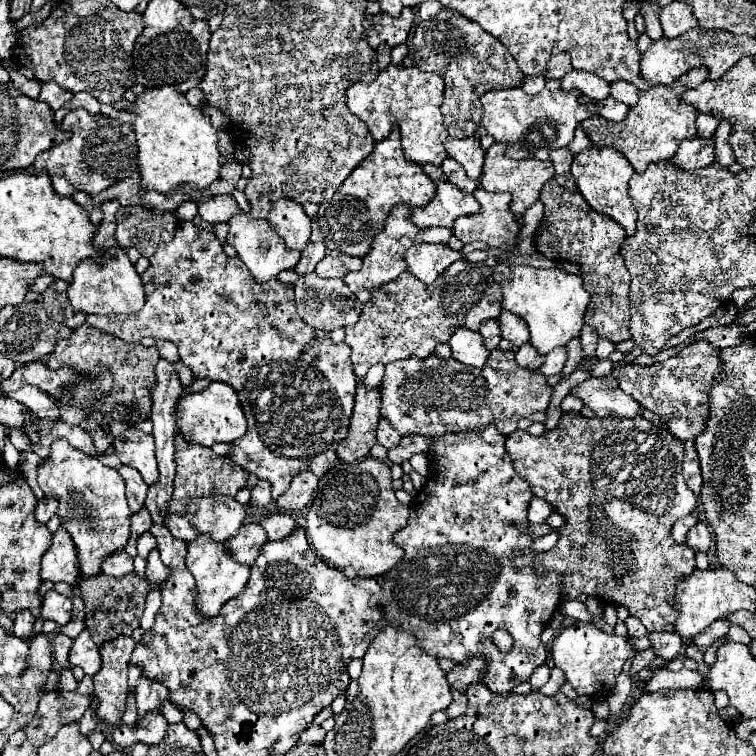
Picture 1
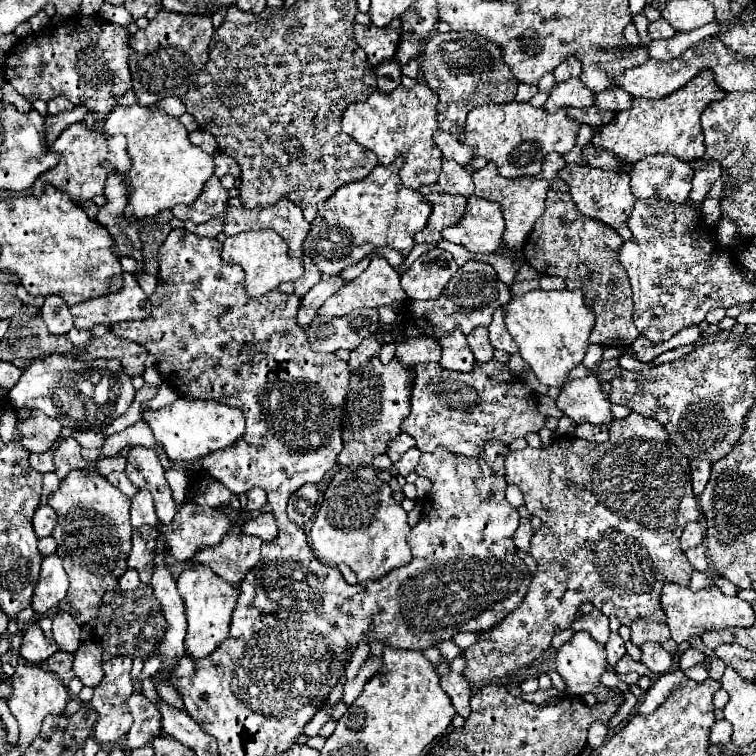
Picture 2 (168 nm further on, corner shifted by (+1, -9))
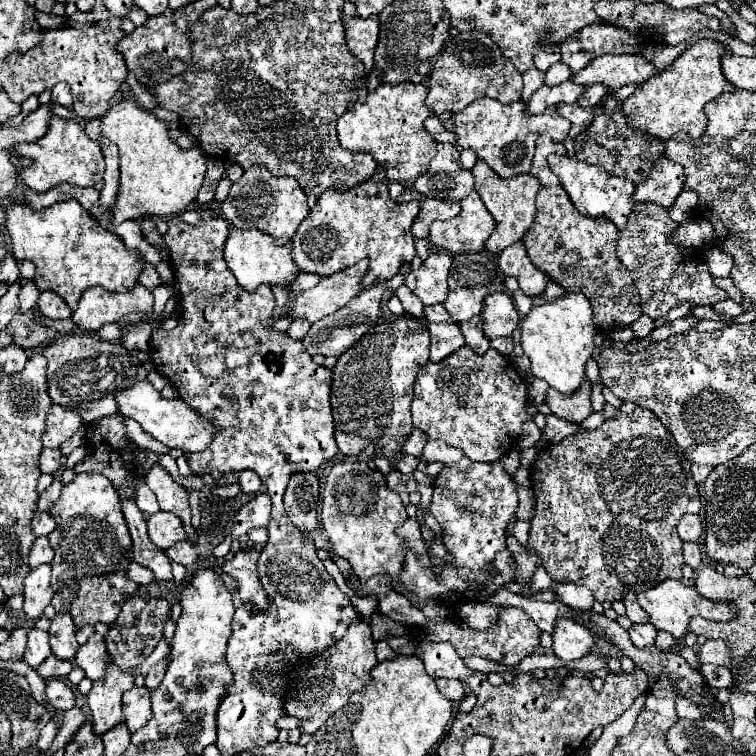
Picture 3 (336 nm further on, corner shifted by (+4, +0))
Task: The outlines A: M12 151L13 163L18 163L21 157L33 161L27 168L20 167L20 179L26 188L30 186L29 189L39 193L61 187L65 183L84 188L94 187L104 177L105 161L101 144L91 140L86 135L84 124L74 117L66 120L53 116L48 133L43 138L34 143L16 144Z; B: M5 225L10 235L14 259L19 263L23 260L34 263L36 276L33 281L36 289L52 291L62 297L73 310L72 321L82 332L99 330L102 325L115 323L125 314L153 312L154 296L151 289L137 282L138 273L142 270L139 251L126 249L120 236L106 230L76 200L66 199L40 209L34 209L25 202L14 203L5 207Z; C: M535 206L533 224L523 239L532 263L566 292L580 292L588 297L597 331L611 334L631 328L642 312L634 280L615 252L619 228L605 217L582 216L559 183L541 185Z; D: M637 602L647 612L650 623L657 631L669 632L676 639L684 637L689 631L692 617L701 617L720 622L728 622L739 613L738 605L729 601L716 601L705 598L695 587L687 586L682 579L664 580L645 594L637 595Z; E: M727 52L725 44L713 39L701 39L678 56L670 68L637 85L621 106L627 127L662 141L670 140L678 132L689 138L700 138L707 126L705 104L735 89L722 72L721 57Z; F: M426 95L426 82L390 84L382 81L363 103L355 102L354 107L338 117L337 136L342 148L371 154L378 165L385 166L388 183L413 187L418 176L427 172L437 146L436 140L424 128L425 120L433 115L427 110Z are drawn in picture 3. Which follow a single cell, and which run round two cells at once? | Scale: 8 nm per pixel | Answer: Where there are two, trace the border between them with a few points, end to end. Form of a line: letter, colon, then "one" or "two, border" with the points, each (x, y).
A: one
B: two, border (137, 283), (123, 292), (115, 292), (99, 285), (88, 287), (78, 297), (73, 311)
C: one
D: one
E: one
F: one

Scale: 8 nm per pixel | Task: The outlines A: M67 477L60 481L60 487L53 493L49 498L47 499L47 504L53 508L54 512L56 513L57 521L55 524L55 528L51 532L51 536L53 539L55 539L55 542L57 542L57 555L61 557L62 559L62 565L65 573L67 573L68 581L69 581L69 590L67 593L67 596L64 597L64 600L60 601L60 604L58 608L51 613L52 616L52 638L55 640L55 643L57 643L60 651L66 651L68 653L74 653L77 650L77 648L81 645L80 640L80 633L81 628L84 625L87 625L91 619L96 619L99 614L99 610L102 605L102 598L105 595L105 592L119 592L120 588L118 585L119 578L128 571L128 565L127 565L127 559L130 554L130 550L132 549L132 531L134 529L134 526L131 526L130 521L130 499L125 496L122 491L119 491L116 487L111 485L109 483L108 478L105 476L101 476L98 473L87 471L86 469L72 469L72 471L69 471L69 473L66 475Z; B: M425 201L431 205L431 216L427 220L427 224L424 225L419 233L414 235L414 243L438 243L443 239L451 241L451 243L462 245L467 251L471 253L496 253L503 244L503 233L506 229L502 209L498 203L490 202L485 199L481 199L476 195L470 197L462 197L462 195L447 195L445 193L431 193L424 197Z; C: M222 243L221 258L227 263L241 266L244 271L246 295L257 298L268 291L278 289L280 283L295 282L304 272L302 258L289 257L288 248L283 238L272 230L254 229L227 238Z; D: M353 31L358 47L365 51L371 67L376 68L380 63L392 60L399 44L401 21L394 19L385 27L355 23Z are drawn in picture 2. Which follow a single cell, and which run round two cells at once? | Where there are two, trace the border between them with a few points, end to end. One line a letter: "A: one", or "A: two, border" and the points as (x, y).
A: two, border (57, 609), (67, 610), (80, 628)
B: two, border (466, 198), (464, 212), (455, 224), (447, 226), (441, 232), (443, 238)
C: one
D: one

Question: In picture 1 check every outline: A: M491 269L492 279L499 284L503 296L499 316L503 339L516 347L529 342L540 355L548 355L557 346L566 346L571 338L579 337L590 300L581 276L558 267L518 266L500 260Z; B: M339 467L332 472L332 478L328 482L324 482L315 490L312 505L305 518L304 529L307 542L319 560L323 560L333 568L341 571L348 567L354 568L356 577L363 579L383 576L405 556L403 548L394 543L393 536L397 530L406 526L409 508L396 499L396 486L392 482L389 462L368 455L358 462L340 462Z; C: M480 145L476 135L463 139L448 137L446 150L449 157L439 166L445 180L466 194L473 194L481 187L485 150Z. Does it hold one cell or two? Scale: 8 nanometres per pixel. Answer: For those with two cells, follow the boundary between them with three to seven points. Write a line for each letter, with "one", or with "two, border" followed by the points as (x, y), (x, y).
A: two, border (502, 310), (505, 309), (517, 314), (526, 322), (529, 341)
B: one
C: two, border (448, 157), (453, 157), (461, 165), (477, 187)

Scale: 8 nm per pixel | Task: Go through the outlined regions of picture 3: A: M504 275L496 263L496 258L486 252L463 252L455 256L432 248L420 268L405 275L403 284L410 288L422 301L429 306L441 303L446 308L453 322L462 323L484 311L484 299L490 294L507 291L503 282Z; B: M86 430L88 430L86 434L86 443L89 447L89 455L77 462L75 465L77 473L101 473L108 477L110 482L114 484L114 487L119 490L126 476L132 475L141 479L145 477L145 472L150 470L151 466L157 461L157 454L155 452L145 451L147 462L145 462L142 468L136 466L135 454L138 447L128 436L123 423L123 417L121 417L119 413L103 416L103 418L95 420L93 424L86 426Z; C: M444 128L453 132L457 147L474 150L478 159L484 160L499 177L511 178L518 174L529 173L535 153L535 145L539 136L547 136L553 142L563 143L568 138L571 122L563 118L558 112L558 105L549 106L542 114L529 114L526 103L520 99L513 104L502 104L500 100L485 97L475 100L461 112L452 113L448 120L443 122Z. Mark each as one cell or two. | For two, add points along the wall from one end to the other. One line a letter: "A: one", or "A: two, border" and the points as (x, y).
A: two, border (454, 256), (446, 277), (447, 291), (441, 303)
B: one
C: one

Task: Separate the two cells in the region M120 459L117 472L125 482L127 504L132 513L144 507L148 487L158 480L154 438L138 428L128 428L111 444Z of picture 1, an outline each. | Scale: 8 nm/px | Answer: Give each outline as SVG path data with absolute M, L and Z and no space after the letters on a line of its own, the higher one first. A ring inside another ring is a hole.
M131 427L116 436L111 446L114 448L114 457L120 459L121 465L138 470L148 486L158 480L159 469L152 435Z
M120 465L117 469L125 482L127 504L132 513L138 512L144 507L148 485L144 482L140 472L128 465Z

